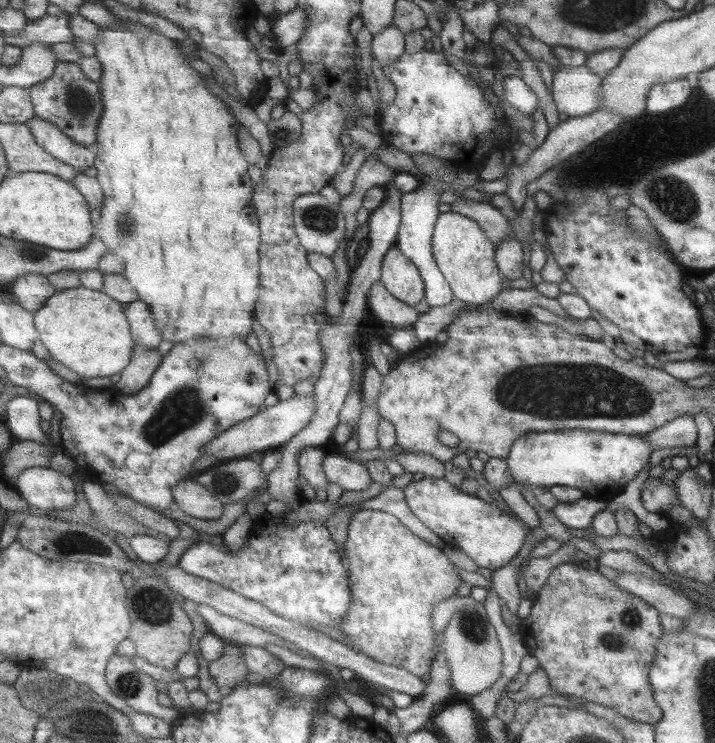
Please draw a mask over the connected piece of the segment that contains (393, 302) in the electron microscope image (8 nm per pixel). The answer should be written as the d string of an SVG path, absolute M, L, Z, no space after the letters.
M380 281L373 282L366 301L376 318L391 323L395 329L410 329L417 320L418 313L413 307L393 298Z

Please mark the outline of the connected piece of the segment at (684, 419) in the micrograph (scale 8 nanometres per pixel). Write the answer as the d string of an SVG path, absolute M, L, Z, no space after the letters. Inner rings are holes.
M684 414L643 436L652 450L676 446L687 447L695 444L697 426L695 426L692 416Z

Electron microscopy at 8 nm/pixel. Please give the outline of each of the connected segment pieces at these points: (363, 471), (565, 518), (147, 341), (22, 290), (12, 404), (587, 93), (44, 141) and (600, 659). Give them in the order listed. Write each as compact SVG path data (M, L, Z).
M328 454L324 469L328 480L345 490L365 490L372 480L364 463L347 457L346 454Z
M583 496L573 503L557 501L557 504L552 506L551 512L553 513L553 516L567 528L588 528L595 512L599 512L599 510L603 510L605 508L607 508L605 501L593 499L593 497L590 498L589 496Z
M139 299L126 304L126 313L137 344L155 348L163 342L164 332L148 302Z
M27 274L21 276L12 286L13 293L19 302L32 312L38 311L46 305L47 299L57 294L57 288L51 284L48 276L43 274Z
M16 396L7 403L6 421L16 440L50 443L48 435L41 430L39 402L29 396Z
M559 65L552 74L552 99L559 113L567 113L569 117L589 115L600 108L598 96L600 95L599 76L593 74L585 65Z
M40 116L33 117L27 123L35 135L35 141L48 154L77 168L80 173L85 172L87 168L96 167L97 151L95 148L75 143L61 130L61 127Z
M565 562L553 567L548 579L534 595L529 614L519 622L519 634L528 654L539 662L551 691L565 698L581 698L594 705L607 706L631 721L654 725L661 718L662 712L654 702L648 678L655 644L663 634L656 608L620 589L595 568L581 568Z

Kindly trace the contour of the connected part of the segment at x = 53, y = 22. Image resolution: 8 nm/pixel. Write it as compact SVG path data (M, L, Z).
M68 14L60 17L47 15L39 20L30 20L27 26L16 35L8 35L5 31L3 33L8 44L17 44L24 49L36 42L54 45L73 43L77 40L73 34L71 18Z

